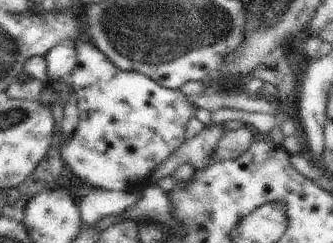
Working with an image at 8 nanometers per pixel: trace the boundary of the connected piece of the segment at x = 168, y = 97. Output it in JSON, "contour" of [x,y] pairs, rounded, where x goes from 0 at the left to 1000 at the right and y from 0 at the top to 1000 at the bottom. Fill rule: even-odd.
{"contour":[[[231,160],[219,177],[228,206],[228,267],[219,296],[204,317],[204,354],[219,366],[222,383],[234,395],[237,502],[222,527],[225,543],[219,543],[198,580],[189,580],[180,593],[183,650],[201,667],[201,683],[213,691],[213,708],[219,708],[231,733],[243,733],[243,749],[267,757],[279,778],[294,770],[327,786],[417,782],[417,774],[435,770],[456,745],[465,695],[489,671],[492,658],[502,658],[502,650],[514,642],[514,630],[526,626],[559,572],[559,510],[574,481],[589,477],[592,444],[577,428],[583,399],[571,403],[559,395],[541,366],[511,366],[483,354],[474,337],[465,337],[456,321],[447,321],[417,292],[372,292],[357,284],[354,272],[345,272],[345,263],[309,222],[306,206],[297,206],[288,193],[288,181],[279,169]]]}

